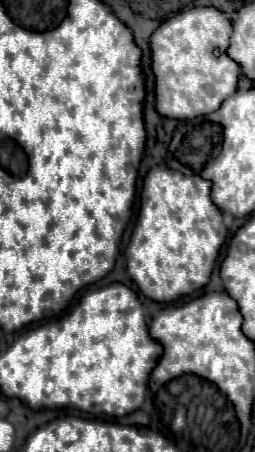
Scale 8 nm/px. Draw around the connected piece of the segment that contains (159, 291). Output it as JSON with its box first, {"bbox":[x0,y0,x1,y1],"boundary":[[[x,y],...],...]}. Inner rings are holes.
{"bbox":[125,167,227,303],"boundary":[[[155,167],[143,179],[141,211],[125,259],[129,277],[145,297],[159,303],[175,303],[209,283],[215,259],[227,237],[223,213],[213,205],[209,189],[211,183],[199,175],[185,177],[167,167]],[[213,215],[217,231],[213,229]]]}

